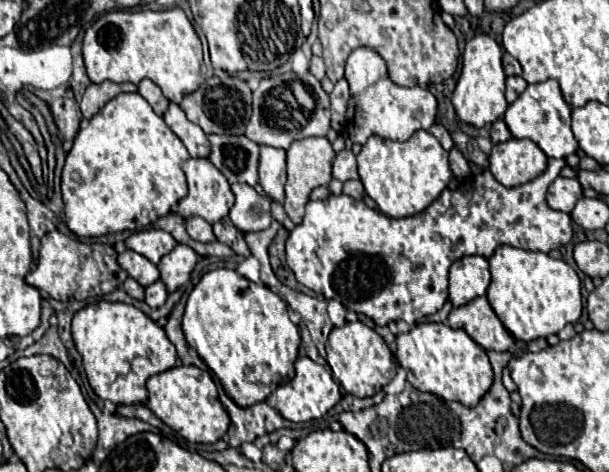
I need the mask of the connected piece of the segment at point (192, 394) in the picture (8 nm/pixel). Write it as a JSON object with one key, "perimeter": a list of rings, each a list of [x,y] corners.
{"perimeter":[[[176,366],[150,376],[146,388],[150,402],[148,408],[188,442],[212,444],[226,434],[230,426],[230,416],[218,400],[218,388],[208,370],[200,370],[196,366]]]}

